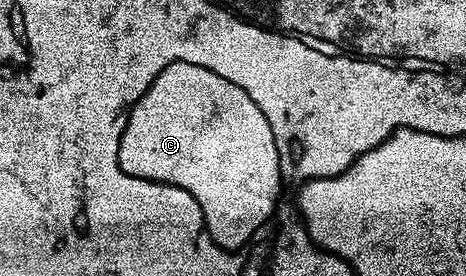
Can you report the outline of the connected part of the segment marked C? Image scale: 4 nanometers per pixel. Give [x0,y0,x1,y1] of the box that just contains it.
[118,62,282,252]

